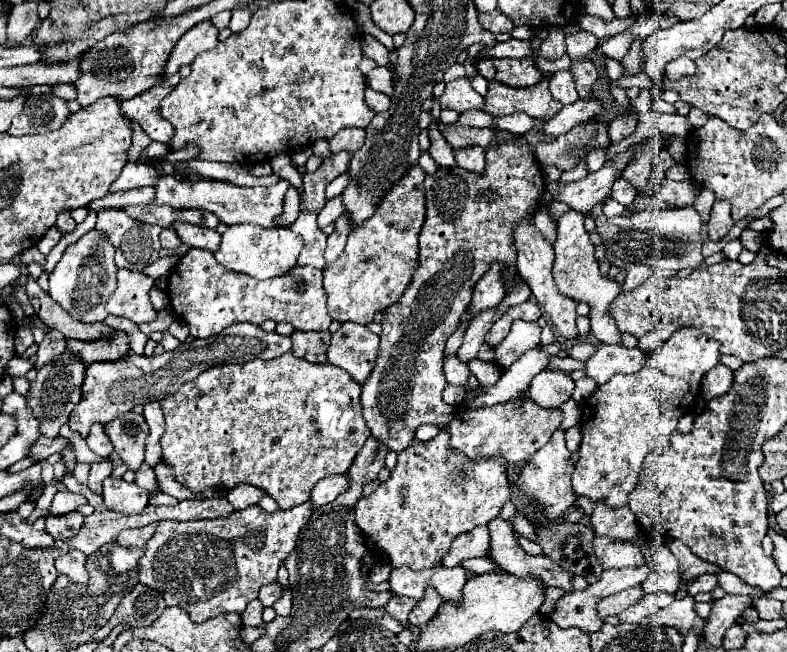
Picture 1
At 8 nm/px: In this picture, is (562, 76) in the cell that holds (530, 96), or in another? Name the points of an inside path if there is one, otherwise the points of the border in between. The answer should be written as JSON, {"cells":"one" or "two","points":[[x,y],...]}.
{"cells":"two","points":[[554,72],[554,77],[551,79],[551,82],[549,83],[549,89],[552,93],[552,96],[559,103],[562,103],[564,106]]}

